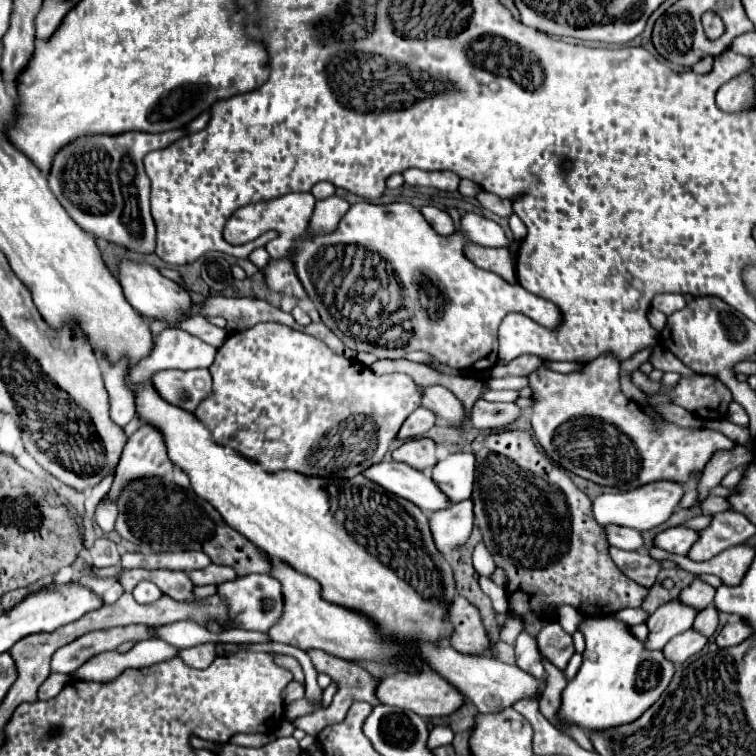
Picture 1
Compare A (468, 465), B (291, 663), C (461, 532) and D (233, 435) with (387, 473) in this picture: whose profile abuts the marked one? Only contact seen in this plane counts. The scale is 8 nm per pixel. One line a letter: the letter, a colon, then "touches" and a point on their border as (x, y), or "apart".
A: touches (440, 488)
B: apart
C: touches (440, 510)
D: touches (372, 466)

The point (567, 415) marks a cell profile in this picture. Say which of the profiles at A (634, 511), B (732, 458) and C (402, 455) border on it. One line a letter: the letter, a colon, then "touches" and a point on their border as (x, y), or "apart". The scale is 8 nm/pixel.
A: touches (652, 482)
B: touches (714, 455)
C: apart

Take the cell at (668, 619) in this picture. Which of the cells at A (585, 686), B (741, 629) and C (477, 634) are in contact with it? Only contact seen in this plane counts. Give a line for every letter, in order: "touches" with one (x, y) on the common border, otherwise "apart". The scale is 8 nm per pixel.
A: touches (651, 648)
B: apart
C: apart

